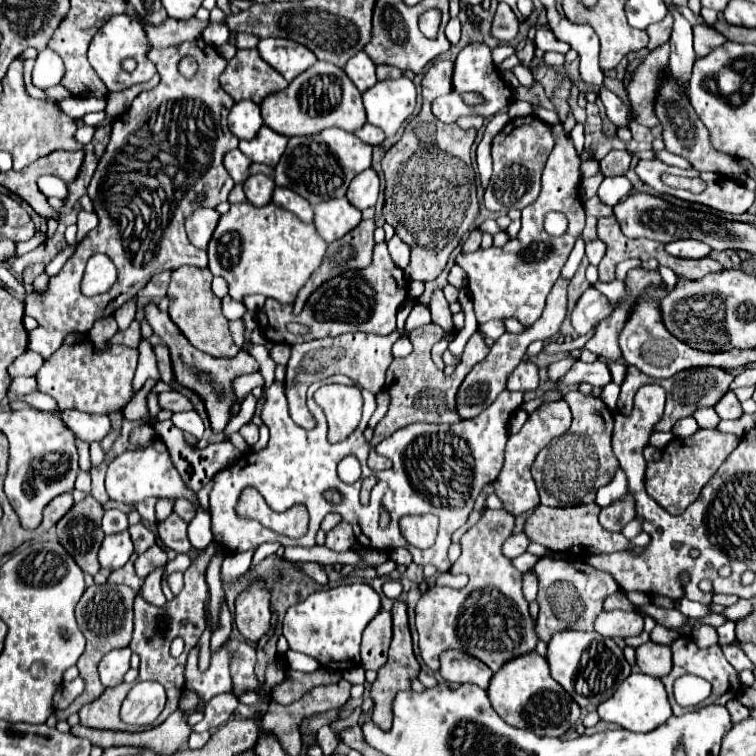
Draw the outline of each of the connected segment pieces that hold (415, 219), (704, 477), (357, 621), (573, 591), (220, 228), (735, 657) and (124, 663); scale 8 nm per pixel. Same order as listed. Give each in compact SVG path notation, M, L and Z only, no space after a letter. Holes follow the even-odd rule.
M449 60L435 62L423 78L423 108L409 120L401 140L391 146L383 158L385 174L385 206L383 218L395 226L395 234L411 246L411 262L407 266L409 280L435 280L451 252L459 246L463 234L473 228L479 216L477 184L469 150L475 142L475 130L461 130L457 124L443 124L431 112L437 96L451 92L453 64Z
M699 430L689 438L675 438L671 444L663 448L661 462L649 462L645 474L647 494L661 504L669 514L681 514L691 502L697 500L701 488L709 482L709 478L723 464L727 454L739 444L735 434L721 434L717 430Z
M357 582L313 592L307 600L291 606L283 620L283 636L291 650L317 658L329 670L355 668L361 660L361 634L381 612L381 596L373 586Z
M541 558L533 572L539 578L539 594L537 602L541 606L539 620L537 620L537 634L543 642L551 640L555 632L563 630L593 630L593 622L603 610L603 600L619 590L613 576L607 572L599 572L591 568L583 560L555 560L555 558ZM587 612L595 612L595 618Z
M251 202L231 204L229 212L221 216L213 238L209 242L209 268L213 276L223 276L229 284L229 296L233 300L243 302L249 294L263 294L281 304L293 304L295 296L303 288L303 284L311 278L311 274L319 268L323 254L327 250L327 242L315 232L313 224L301 222L293 212L279 208L275 204L267 204L263 208L253 206Z
M729 644L729 646L723 646L723 654L727 658L727 662L737 670L755 670L755 664L743 654L743 650L737 646L737 644Z
M129 648L111 650L103 656L103 660L99 662L99 676L105 688L113 688L123 682L123 676L129 670L129 658L131 658Z

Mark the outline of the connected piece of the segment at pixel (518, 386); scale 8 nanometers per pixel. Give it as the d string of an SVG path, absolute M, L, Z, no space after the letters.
M521 362L509 376L507 390L533 392L539 388L539 368L533 362Z

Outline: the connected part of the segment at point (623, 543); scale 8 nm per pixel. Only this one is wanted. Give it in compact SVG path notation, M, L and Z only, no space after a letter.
M583 504L583 506L569 506L569 508L551 508L551 506L537 506L537 510L529 516L525 524L525 534L551 550L567 552L571 556L591 556L591 554L611 554L619 550L635 550L629 546L629 540L621 532L607 532L599 524L599 506Z

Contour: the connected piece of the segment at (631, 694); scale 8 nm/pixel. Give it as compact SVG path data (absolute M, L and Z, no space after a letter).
M631 672L625 678L625 682L617 688L617 692L609 700L599 704L597 712L601 720L619 724L631 732L651 732L671 716L671 704L667 700L667 692L659 678L647 676L643 672Z

